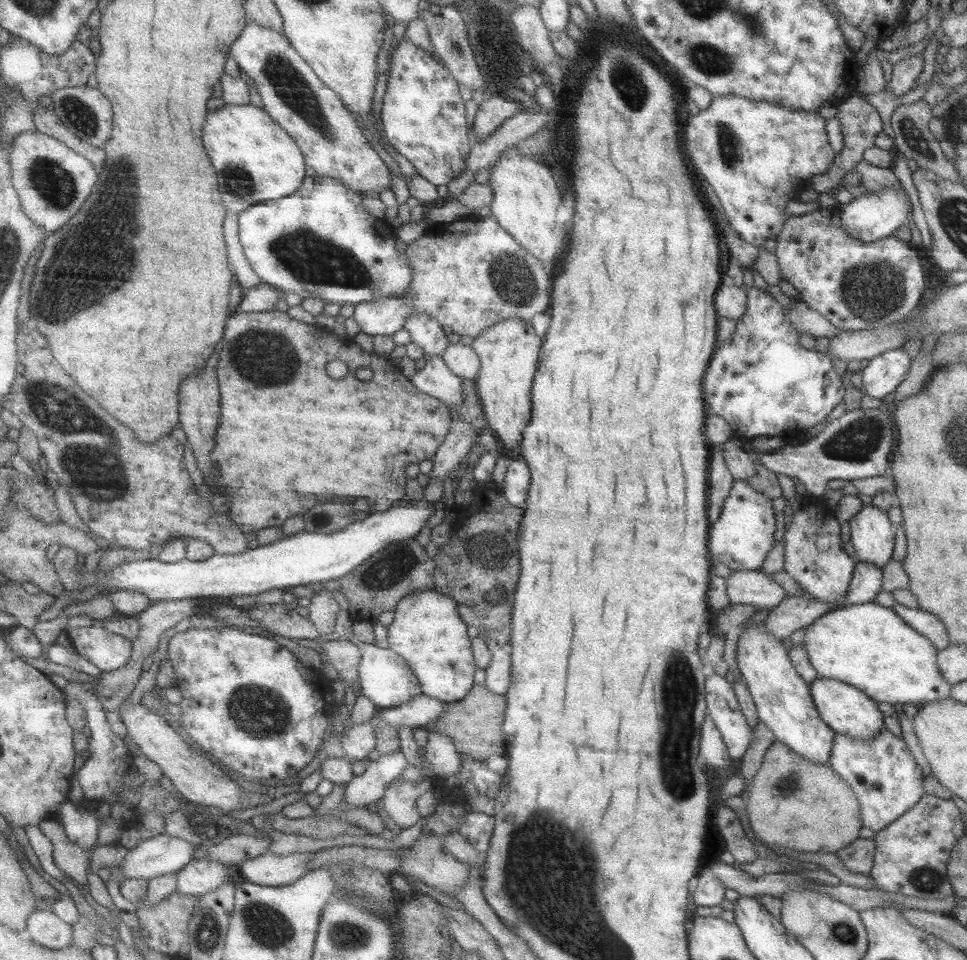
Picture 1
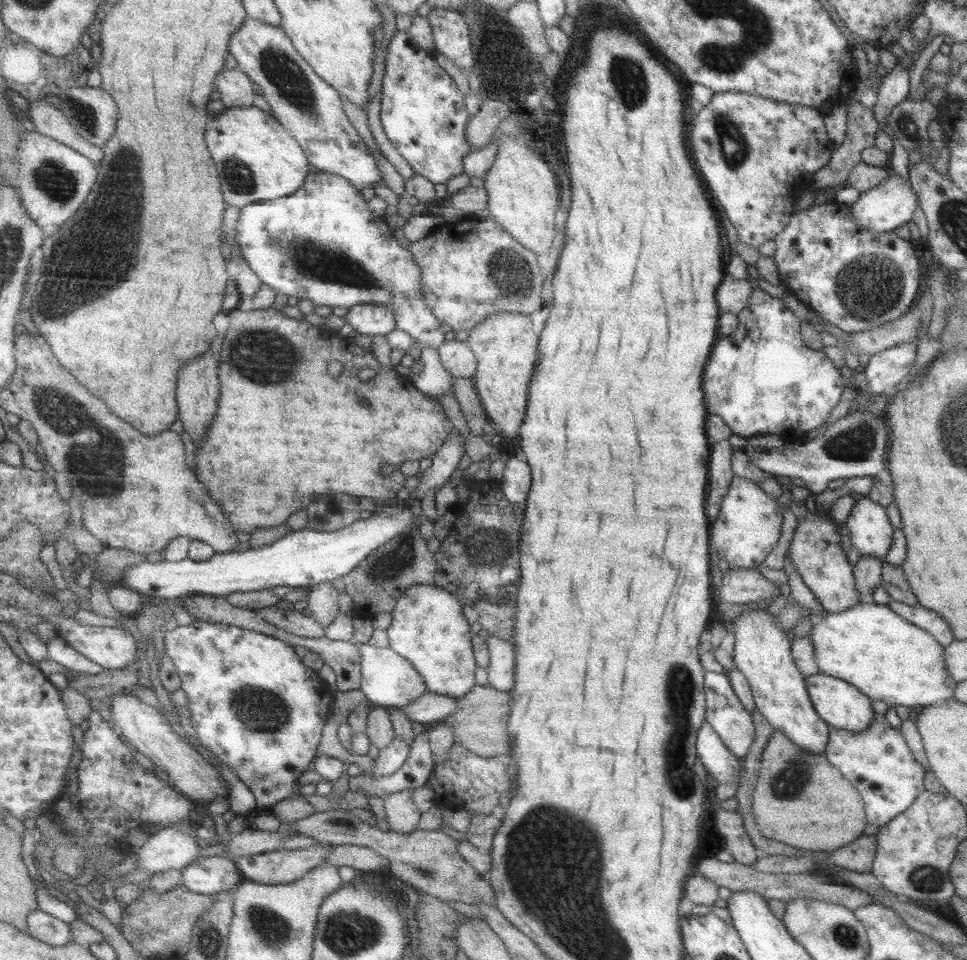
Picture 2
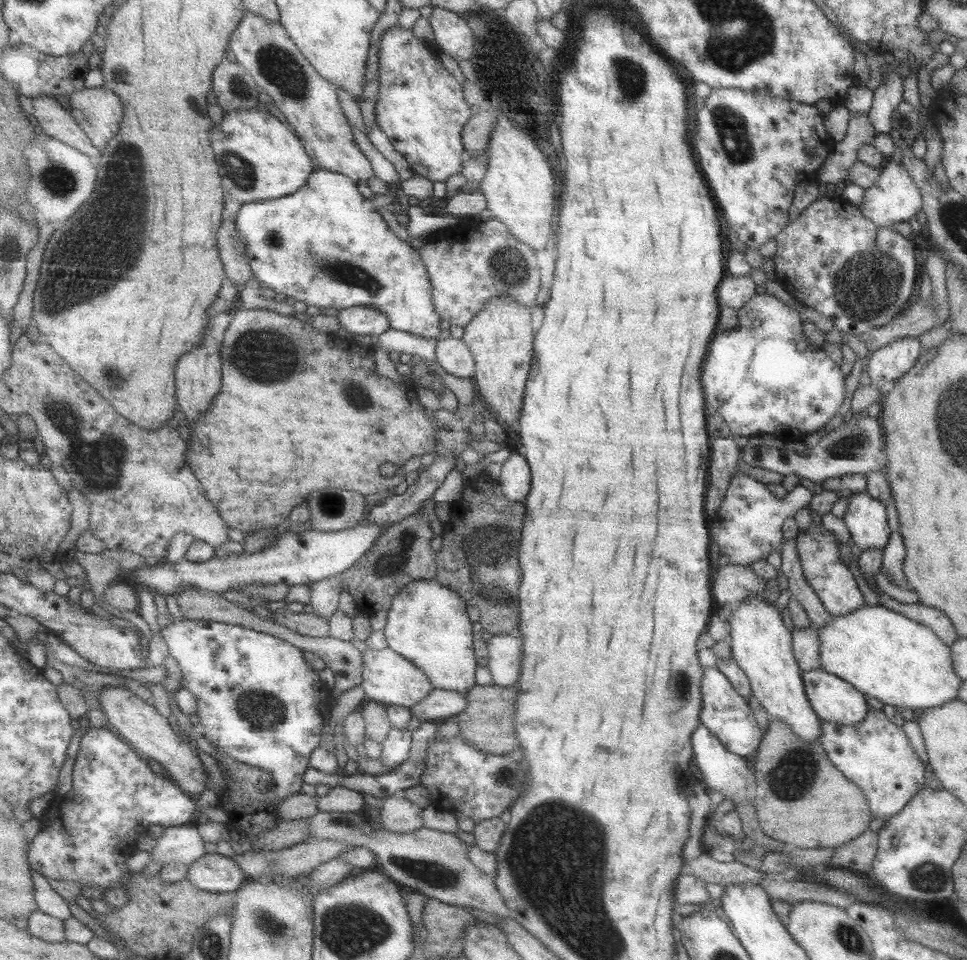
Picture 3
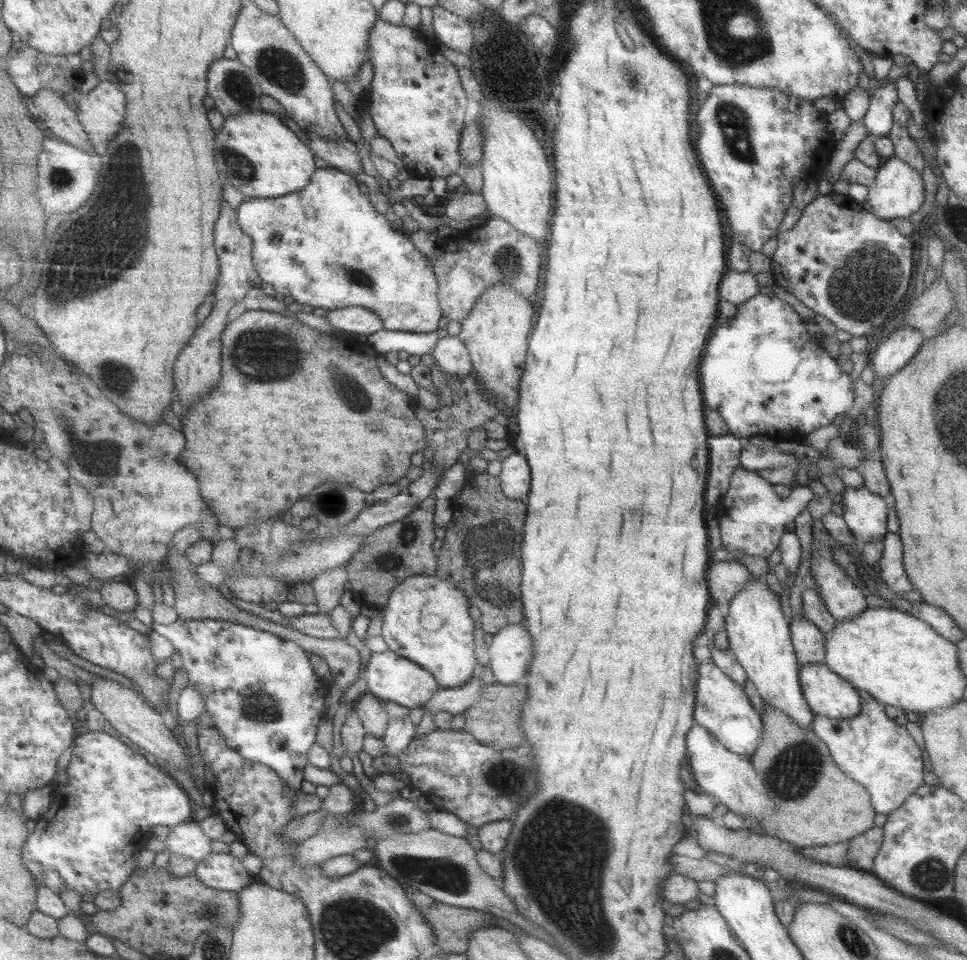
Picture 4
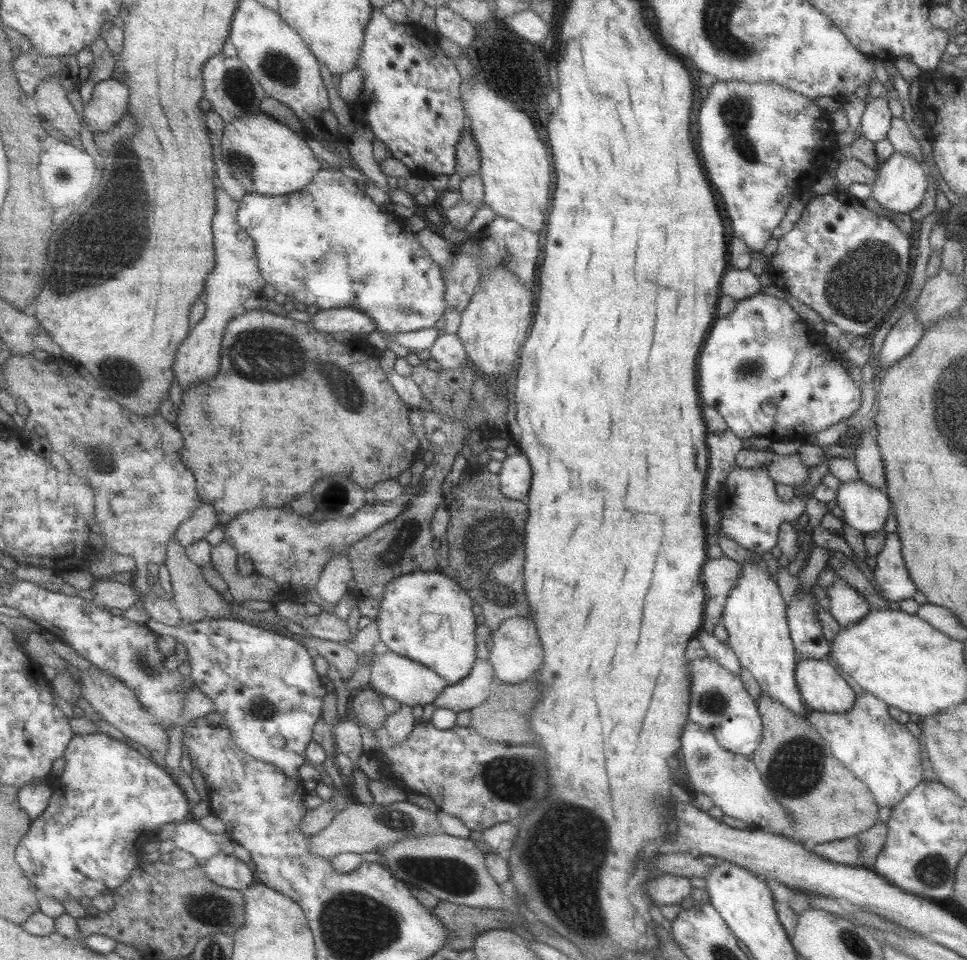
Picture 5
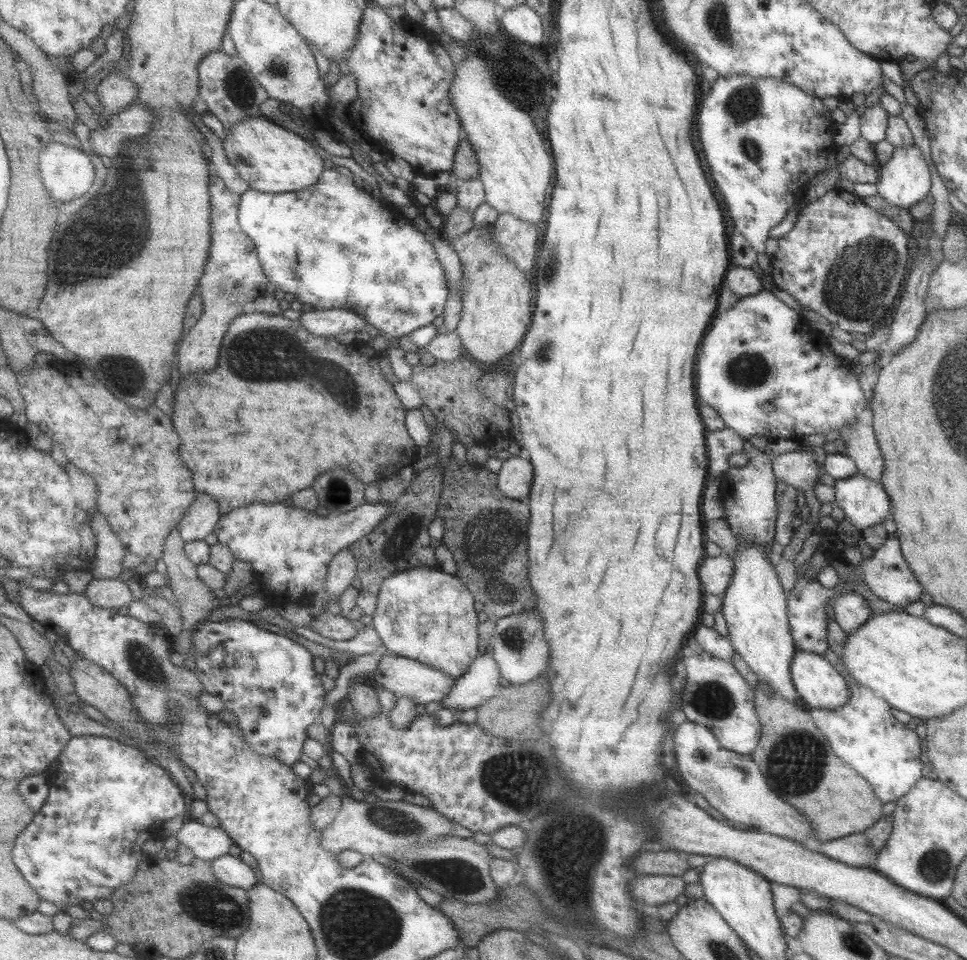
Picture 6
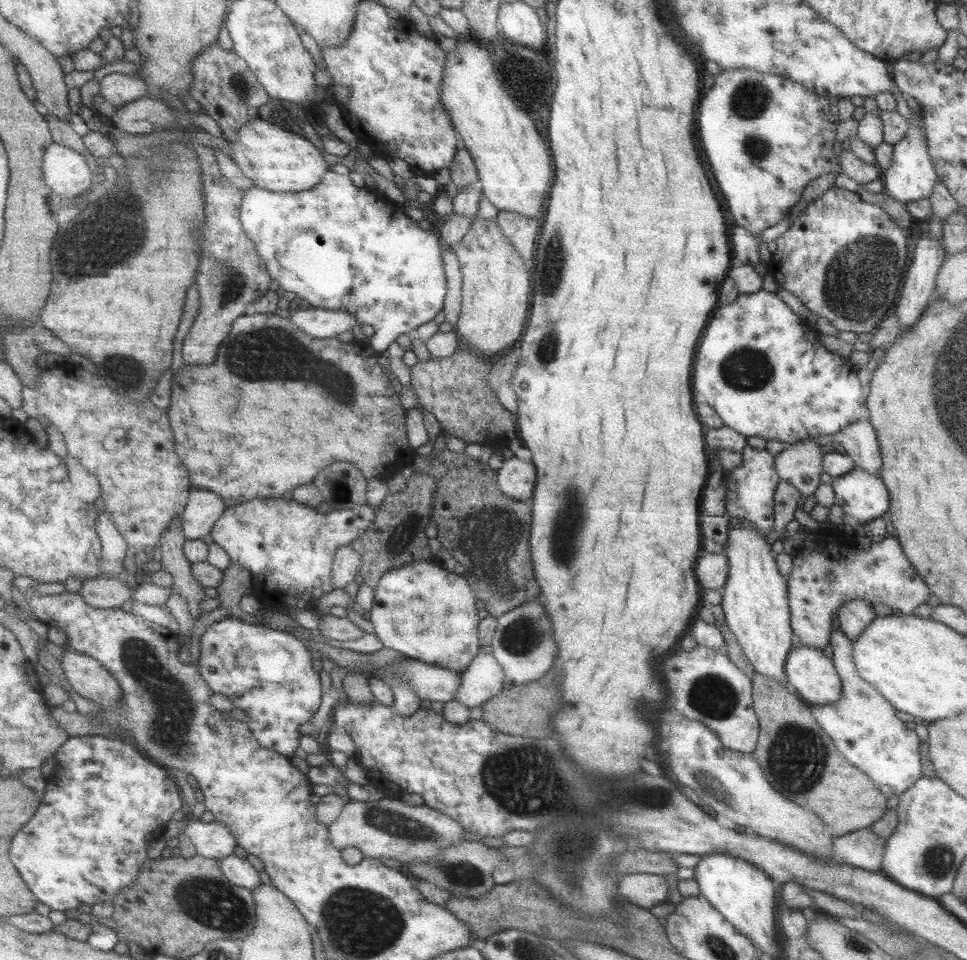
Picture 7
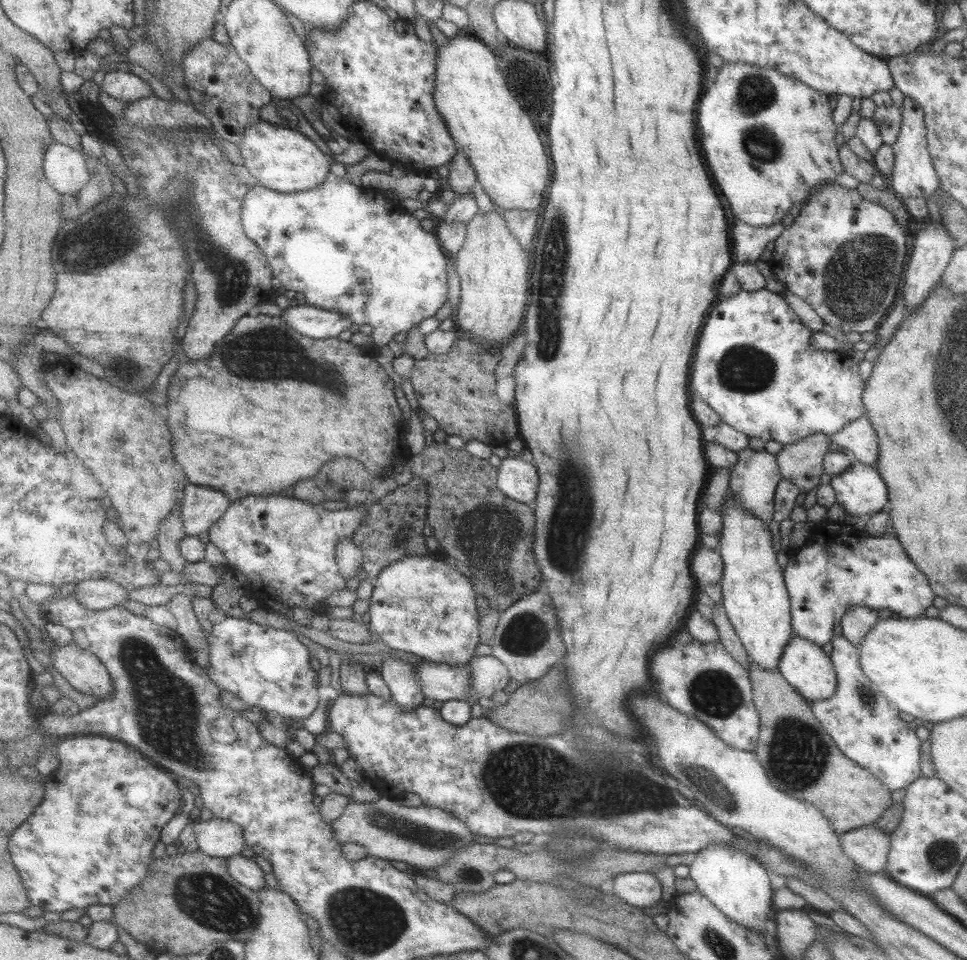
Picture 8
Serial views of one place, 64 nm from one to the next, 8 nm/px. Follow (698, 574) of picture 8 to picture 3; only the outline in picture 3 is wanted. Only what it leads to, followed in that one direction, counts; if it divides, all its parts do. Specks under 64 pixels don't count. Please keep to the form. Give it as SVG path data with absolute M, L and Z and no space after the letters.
M727 563L725 566L717 567L711 573L710 589L713 598L720 605L732 606L747 595L761 594L764 586L765 580L759 578L748 566Z

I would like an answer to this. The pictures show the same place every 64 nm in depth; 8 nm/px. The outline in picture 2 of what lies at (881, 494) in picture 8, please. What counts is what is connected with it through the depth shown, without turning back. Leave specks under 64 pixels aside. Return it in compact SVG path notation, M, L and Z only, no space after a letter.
M866 496L859 498L846 516L844 526L849 530L852 547L861 556L871 556L883 561L894 531L885 515L884 506Z

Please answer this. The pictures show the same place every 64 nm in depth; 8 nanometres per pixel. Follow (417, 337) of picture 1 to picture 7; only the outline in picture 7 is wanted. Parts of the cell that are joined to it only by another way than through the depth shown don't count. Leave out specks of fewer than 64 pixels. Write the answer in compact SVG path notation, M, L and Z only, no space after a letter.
M329 170L315 188L301 192L273 192L253 184L246 189L244 196L242 223L248 237L258 246L259 254L266 260L267 270L270 271L271 277L279 283L280 292L292 292L297 298L305 298L312 307L325 310L343 310L354 314L358 317L358 322L361 325L368 324L375 331L368 344L371 351L376 353L388 350L402 335L411 334L413 331L418 331L421 326L431 323L439 312L443 312L449 292L443 240L435 236L434 229L423 230L419 226L418 220L409 218L403 208L402 204L388 200L377 190L372 190L367 186L360 188L355 186L349 175Z

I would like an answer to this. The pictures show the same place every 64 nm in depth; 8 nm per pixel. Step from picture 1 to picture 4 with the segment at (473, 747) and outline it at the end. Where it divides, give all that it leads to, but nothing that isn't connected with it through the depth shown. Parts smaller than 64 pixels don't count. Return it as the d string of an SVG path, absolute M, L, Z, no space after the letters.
M495 682L484 686L479 702L464 712L467 717L465 730L474 734L485 746L494 747L495 750L513 750L521 748L521 744L526 745L528 738L522 727L522 718L529 698L529 689L527 683L504 685Z

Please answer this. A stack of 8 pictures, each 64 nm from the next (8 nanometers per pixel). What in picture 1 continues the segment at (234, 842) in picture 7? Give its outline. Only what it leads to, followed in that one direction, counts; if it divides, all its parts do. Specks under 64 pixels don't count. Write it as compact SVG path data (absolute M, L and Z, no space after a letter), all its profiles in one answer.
M167 832L140 841L134 849L128 850L125 859L119 864L122 870L122 882L131 878L150 880L164 874L178 873L195 858L195 849L191 842L171 836Z

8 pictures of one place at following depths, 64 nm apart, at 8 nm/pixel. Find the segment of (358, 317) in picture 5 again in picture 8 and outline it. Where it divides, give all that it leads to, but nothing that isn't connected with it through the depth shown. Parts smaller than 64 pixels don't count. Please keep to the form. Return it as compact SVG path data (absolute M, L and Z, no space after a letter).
M308 305L293 306L282 314L299 333L310 338L337 338L341 332L353 326L353 319L347 315L322 307Z

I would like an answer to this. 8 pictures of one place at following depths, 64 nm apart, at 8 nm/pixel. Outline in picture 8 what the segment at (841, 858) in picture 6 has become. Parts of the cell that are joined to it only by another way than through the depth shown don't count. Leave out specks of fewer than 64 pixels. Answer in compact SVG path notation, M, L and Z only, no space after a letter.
M874 824L840 834L843 852L864 872L885 870L889 838Z

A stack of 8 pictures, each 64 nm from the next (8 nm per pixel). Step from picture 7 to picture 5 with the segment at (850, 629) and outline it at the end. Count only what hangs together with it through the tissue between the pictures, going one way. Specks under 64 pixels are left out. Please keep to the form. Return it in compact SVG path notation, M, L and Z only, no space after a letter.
M835 573L834 576L835 581L826 586L826 595L830 604L829 612L840 628L845 628L861 620L870 611L869 604L861 593L845 583Z

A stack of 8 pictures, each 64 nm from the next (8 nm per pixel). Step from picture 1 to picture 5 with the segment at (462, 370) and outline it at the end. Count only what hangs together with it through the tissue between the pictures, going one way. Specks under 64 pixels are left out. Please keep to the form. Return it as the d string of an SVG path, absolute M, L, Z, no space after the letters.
M445 333L437 338L437 342L430 348L430 354L445 369L454 369L469 365L466 347L458 334Z

